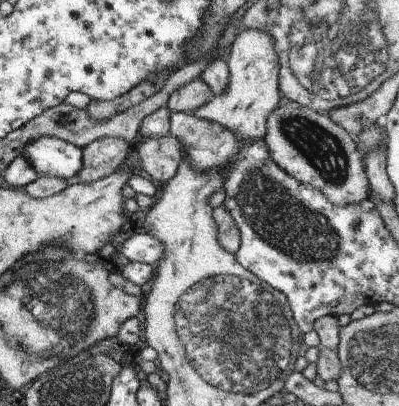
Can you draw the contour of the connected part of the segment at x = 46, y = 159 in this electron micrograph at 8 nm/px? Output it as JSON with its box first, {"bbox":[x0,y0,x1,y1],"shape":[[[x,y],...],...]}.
{"bbox":[22,136,81,178],"shape":[[[52,136],[30,140],[22,152],[22,158],[38,175],[72,178],[81,168],[81,149]]]}

